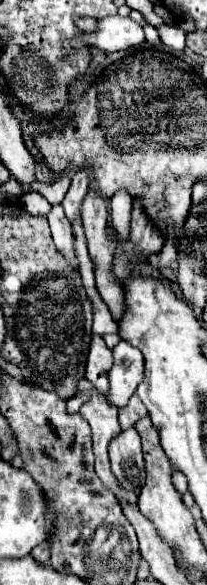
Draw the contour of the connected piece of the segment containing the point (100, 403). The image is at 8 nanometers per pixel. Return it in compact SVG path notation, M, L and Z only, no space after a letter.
M83 378L79 382L79 392L91 392L91 400L87 404L81 406L81 414L83 418L89 422L91 430L93 430L93 452L95 452L95 472L101 478L103 486L109 488L117 500L125 500L131 506L137 506L137 494L123 490L117 482L117 478L113 476L113 472L109 470L109 442L121 432L119 422L117 422L117 406L111 406L107 402L107 398L101 398L101 394L97 394L97 390L93 390L93 386L89 386L89 382Z

